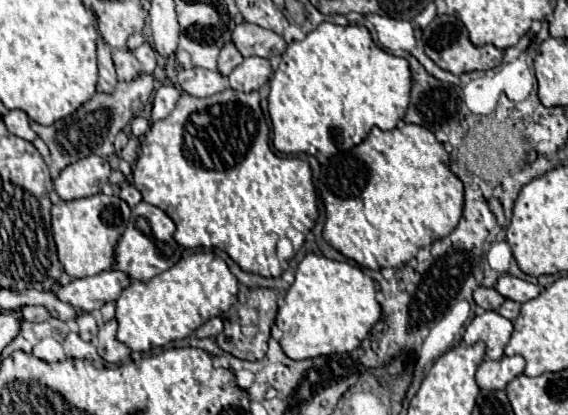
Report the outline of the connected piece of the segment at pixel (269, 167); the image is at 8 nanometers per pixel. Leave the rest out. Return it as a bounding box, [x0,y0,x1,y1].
[134,89,318,277]

